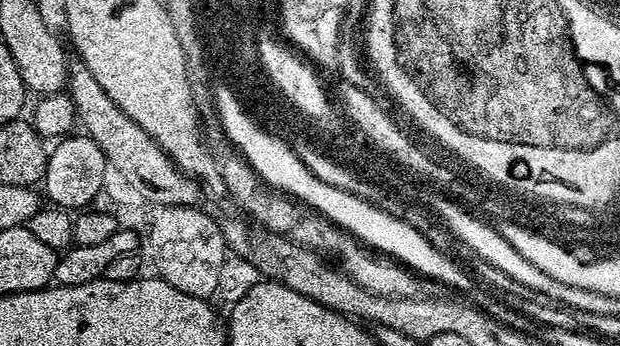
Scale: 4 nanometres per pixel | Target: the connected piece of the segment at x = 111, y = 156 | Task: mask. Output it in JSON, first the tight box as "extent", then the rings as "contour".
{"extent":[69,61,200,207],"contour":[[[82,61],[76,62],[69,71],[69,96],[75,104],[78,122],[86,136],[100,146],[108,163],[117,165],[121,173],[142,188],[141,194],[148,204],[155,203],[159,207],[196,206],[200,201],[200,180],[184,175],[183,171],[153,141],[153,137],[137,123],[133,117],[126,115],[109,97],[109,93],[101,87],[97,77],[93,75]]]}

